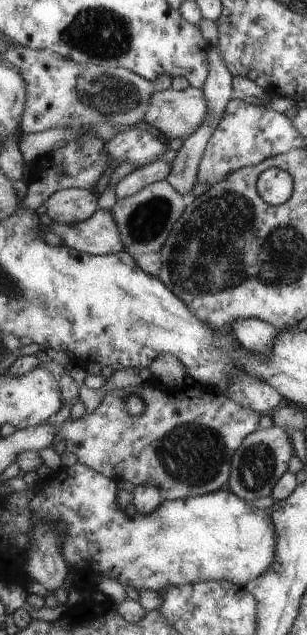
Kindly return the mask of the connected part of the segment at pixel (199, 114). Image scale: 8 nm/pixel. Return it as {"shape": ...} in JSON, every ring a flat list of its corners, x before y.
{"shape":[[192,85,185,90,171,87,169,90,153,95,145,121,160,130,170,140,179,137,186,141,205,122,208,113,209,101,203,89]]}

